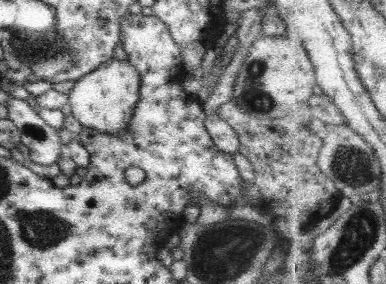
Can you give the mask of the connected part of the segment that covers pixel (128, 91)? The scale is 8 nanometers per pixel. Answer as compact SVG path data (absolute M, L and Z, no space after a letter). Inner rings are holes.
M107 60L74 81L67 94L66 113L70 113L82 128L92 128L104 135L122 132L129 124L137 104L139 81L136 70L126 60Z

